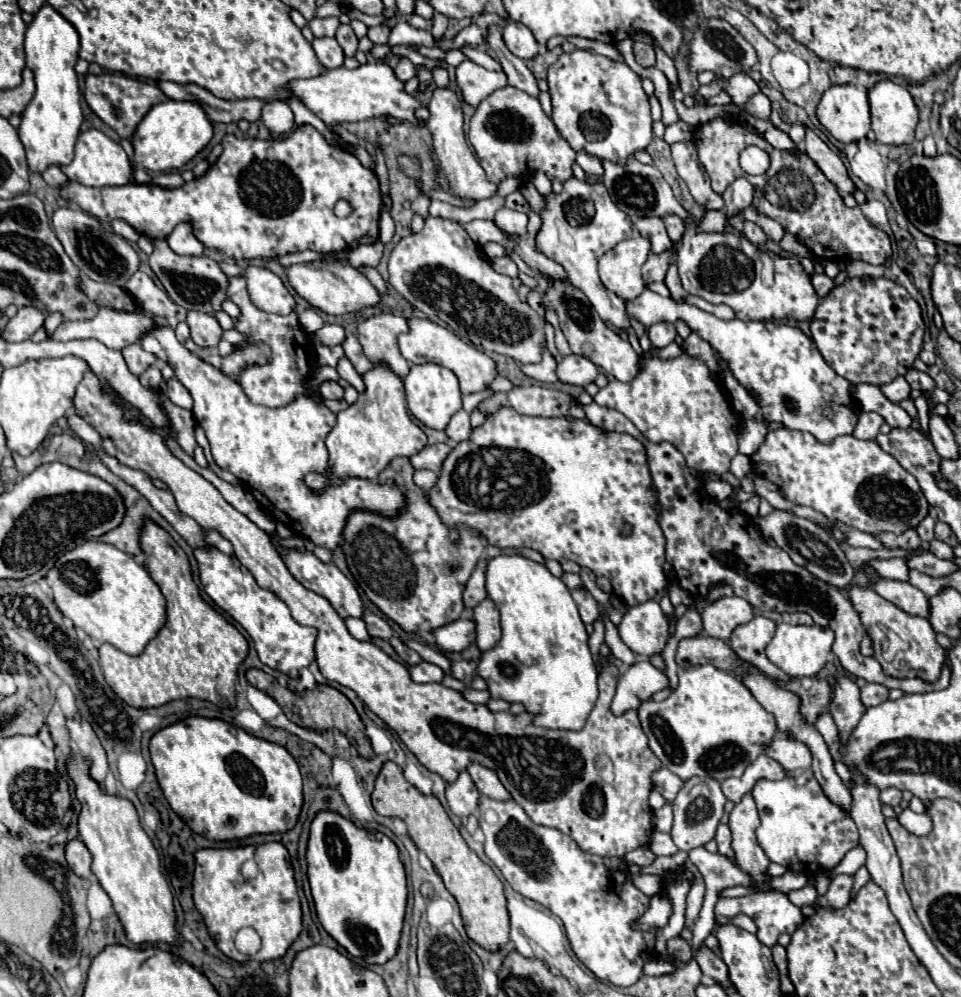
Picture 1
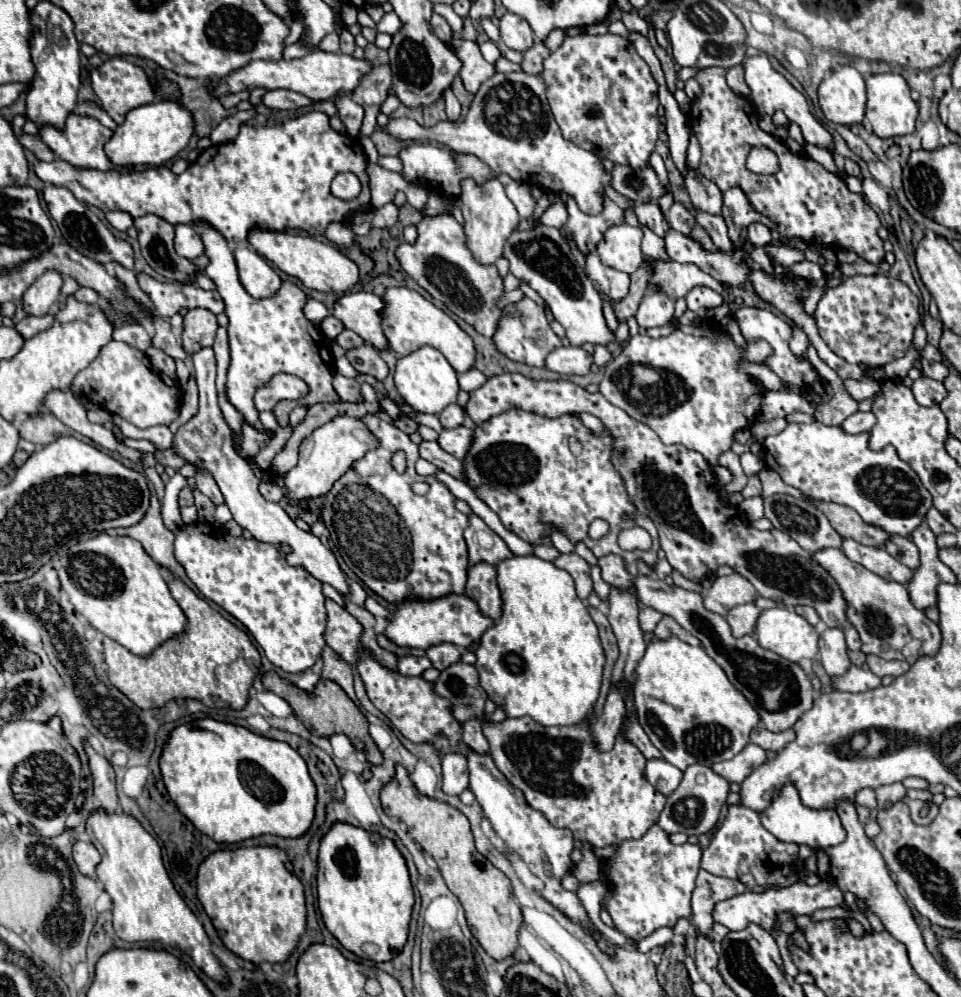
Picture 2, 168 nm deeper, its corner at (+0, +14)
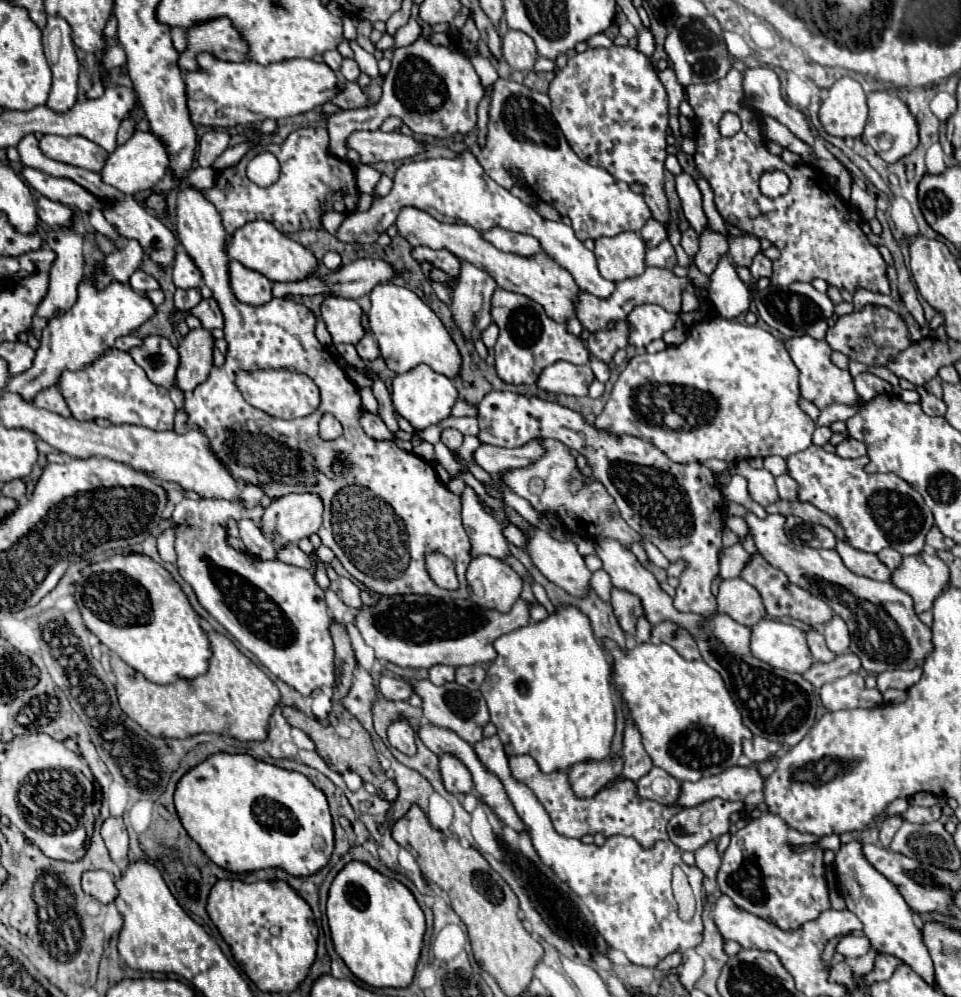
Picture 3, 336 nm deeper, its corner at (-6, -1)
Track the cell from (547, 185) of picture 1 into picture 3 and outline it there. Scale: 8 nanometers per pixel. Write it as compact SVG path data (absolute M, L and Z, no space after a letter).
M358 164L358 168L356 168L358 190L360 190L362 194L368 194L368 196L372 196L372 198L376 200L378 196L376 196L376 192L374 192L374 188L376 188L376 184L378 184L380 176L382 176L382 174L380 174L378 170L374 170L372 166L364 166L364 164Z

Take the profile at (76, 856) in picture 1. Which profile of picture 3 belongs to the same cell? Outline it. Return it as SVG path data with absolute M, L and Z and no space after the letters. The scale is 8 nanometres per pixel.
M90 870L84 872L82 876L82 890L90 896L94 896L96 900L108 904L114 902L118 890L114 886L114 876L106 870Z

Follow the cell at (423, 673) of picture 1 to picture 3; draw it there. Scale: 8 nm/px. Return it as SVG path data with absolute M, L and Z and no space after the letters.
M384 674L380 678L380 684L378 684L380 692L390 698L390 700L408 700L412 694L414 694L414 688L408 680L402 680L402 678L396 678L392 674Z

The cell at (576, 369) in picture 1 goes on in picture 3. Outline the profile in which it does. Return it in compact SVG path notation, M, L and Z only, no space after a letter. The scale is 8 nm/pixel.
M556 362L542 370L538 378L538 388L552 394L566 396L588 396L588 386L594 380L594 372L588 364L566 364Z

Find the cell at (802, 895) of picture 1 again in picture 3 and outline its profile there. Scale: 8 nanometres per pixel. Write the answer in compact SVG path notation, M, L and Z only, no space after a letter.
M708 842L706 846L698 848L694 856L696 856L696 866L700 866L700 870L704 872L706 898L714 898L716 896L716 872L722 860L716 852L716 842Z

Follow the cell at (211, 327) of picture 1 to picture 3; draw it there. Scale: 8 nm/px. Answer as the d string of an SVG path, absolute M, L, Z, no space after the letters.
M194 328L180 342L180 366L176 374L176 386L182 392L192 392L200 382L206 380L212 364L214 338L206 328Z

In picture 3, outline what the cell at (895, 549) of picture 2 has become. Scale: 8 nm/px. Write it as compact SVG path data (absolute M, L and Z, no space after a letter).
M884 548L884 550L880 550L880 552L878 552L878 558L880 558L890 570L894 570L894 568L898 568L898 564L902 564L902 554L900 554L898 550L894 550L894 548Z

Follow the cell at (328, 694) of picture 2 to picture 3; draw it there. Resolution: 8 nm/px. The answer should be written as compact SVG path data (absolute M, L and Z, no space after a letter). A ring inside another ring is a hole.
M334 700L332 712L330 712L328 720L324 720L324 722L322 722L322 720L316 720L316 718L308 718L304 712L300 712L300 710L294 708L294 706L284 706L284 708L282 708L282 714L284 714L284 718L288 720L288 724L300 728L302 732L306 732L306 734L312 738L312 742L316 744L316 752L324 758L324 762L326 762L332 770L336 770L336 772L344 772L344 770L354 770L354 772L358 772L358 774L362 776L362 780L364 780L364 782L370 782L370 784L378 790L380 798L384 798L384 800L388 800L388 802L392 802L392 800L398 796L398 786L394 784L394 780L390 780L390 778L386 776L386 772L382 770L382 766L380 766L380 762L378 762L378 756L376 756L376 750L374 750L374 744L372 744L370 734L362 728L362 724L360 724L338 700ZM338 724L346 724L346 726L352 730L350 738L340 738L340 736L336 734L336 726L338 726Z

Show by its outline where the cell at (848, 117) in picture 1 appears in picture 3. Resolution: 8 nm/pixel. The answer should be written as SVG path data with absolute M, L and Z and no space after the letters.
M850 76L840 78L820 106L820 122L824 130L838 138L858 138L864 132L868 118L866 94Z

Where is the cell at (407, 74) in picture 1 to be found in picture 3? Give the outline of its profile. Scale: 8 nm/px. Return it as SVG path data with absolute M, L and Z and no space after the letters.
M350 82L346 84L346 90L342 90L332 102L338 104L342 110L354 110L354 108L368 106L368 96L356 82Z

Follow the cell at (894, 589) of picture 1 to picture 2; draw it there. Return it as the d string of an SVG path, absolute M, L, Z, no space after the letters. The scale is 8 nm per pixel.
M850 537L842 539L842 551L850 561L856 561L856 563L864 565L872 573L876 573L876 575L880 575L888 581L898 581L898 583L904 585L904 581L908 581L908 573L912 573L906 565L896 561L884 549L862 545L862 543L858 543Z

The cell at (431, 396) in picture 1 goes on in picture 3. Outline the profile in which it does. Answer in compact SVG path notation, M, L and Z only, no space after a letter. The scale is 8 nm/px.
M420 364L404 374L398 374L392 380L392 402L400 416L404 416L412 428L428 428L432 424L438 424L440 420L448 418L452 414L454 404L458 402L458 390L454 388L452 380L434 372L430 366Z

